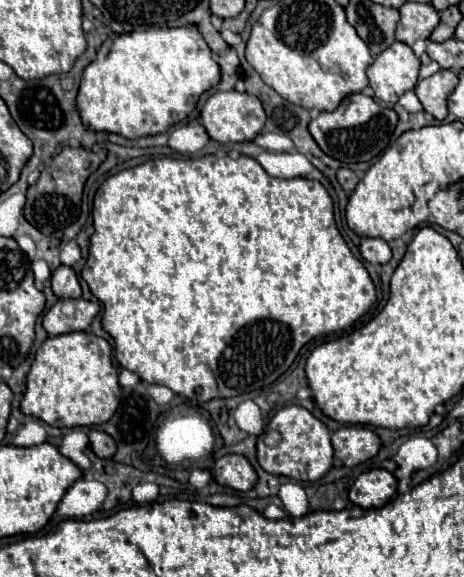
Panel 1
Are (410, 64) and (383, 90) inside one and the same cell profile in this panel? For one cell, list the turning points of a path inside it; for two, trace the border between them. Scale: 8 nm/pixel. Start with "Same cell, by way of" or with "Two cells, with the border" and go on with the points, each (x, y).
Same cell, by way of (381, 79)

